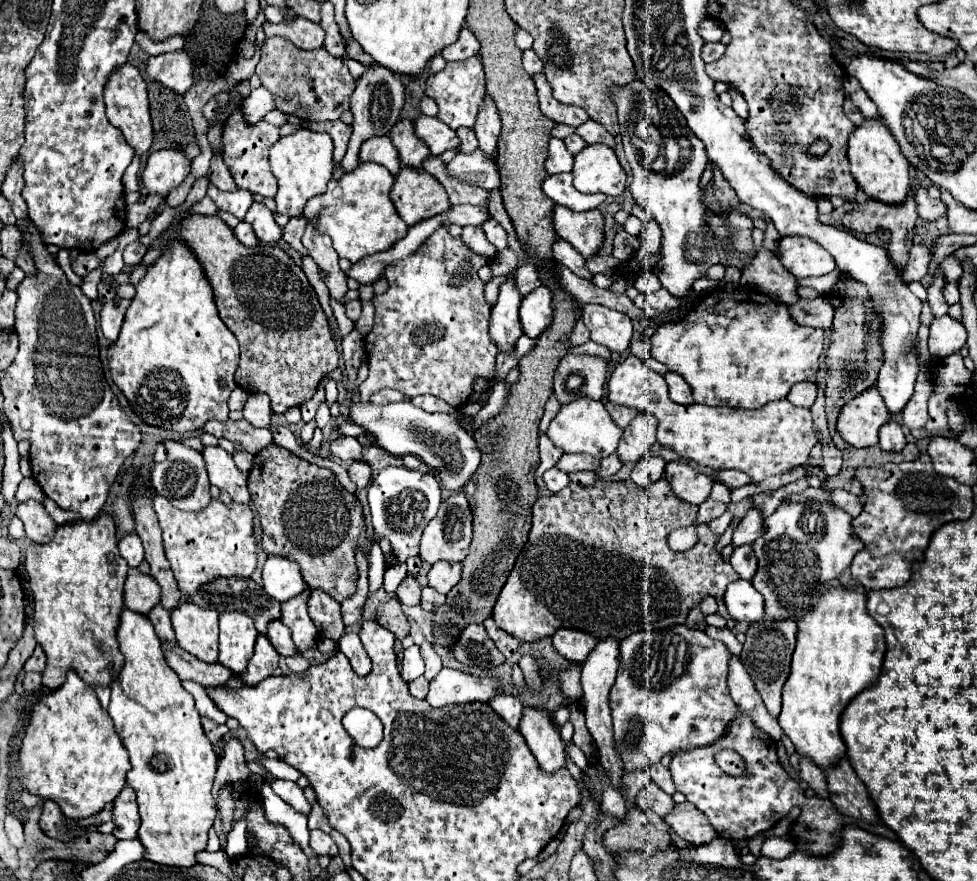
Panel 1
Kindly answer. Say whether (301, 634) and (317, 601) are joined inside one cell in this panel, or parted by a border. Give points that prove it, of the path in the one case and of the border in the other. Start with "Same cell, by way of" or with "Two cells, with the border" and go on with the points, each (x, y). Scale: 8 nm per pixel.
Two cells, with the border (311, 589), (310, 596), (308, 596), (308, 612), (321, 637)

